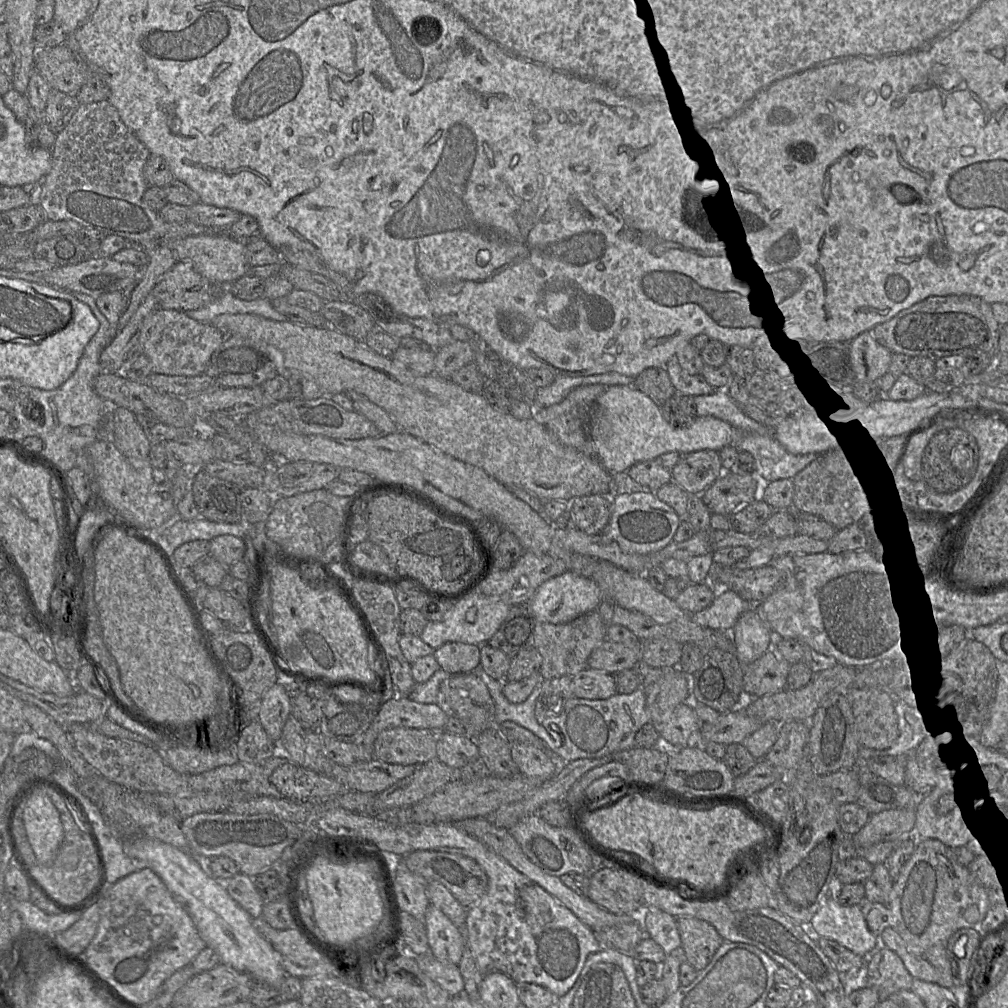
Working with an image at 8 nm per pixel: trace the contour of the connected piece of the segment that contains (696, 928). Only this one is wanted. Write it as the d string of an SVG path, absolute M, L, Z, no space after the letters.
M678 917L684 960L696 971L703 970L723 943L723 938L708 922L694 917Z

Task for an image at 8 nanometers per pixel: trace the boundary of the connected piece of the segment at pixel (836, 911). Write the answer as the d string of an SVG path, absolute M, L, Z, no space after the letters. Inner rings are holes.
M827 899L811 919L816 937L836 941L853 953L869 957L880 945L869 930L860 905L844 906Z

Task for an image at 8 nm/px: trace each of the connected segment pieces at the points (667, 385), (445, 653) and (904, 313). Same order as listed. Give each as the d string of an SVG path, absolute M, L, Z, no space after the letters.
M652 367L635 377L634 387L648 397L660 408L676 393L666 368Z
M448 642L435 649L433 656L450 675L470 673L480 665L480 647L472 644Z
M973 295L932 296L900 311L871 333L892 354L928 357L937 360L952 355L987 354L998 356L1000 325L991 305Z

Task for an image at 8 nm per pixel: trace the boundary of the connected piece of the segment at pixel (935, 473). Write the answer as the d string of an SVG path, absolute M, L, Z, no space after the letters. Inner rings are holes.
M960 428L944 429L930 439L922 458L923 479L940 493L953 493L976 475L980 452L975 438Z

